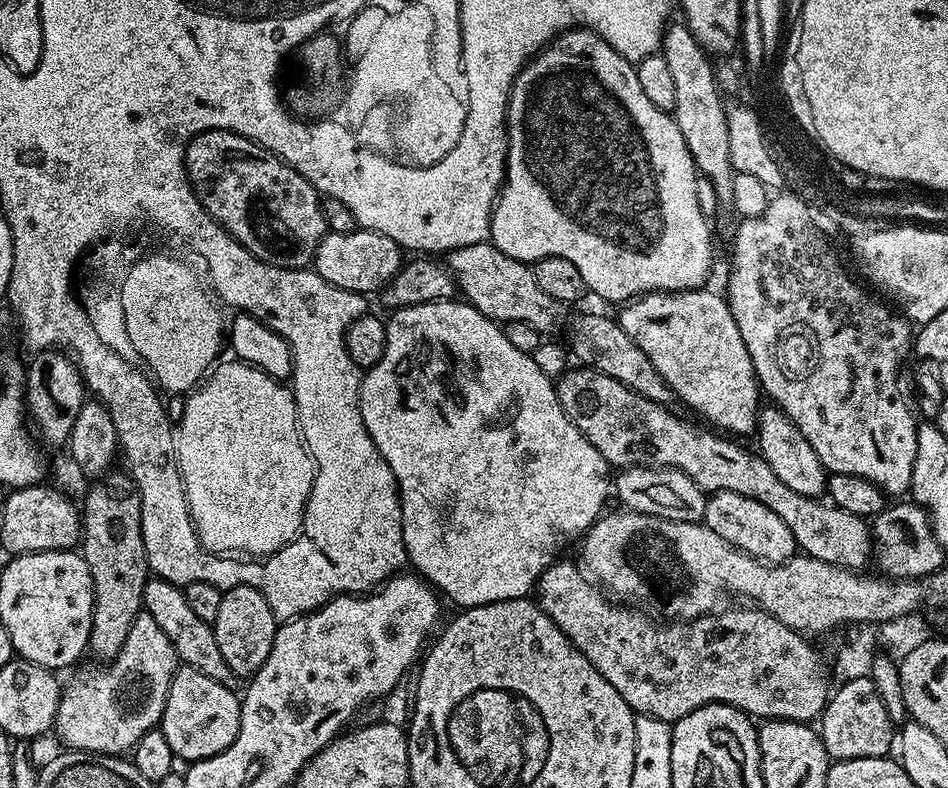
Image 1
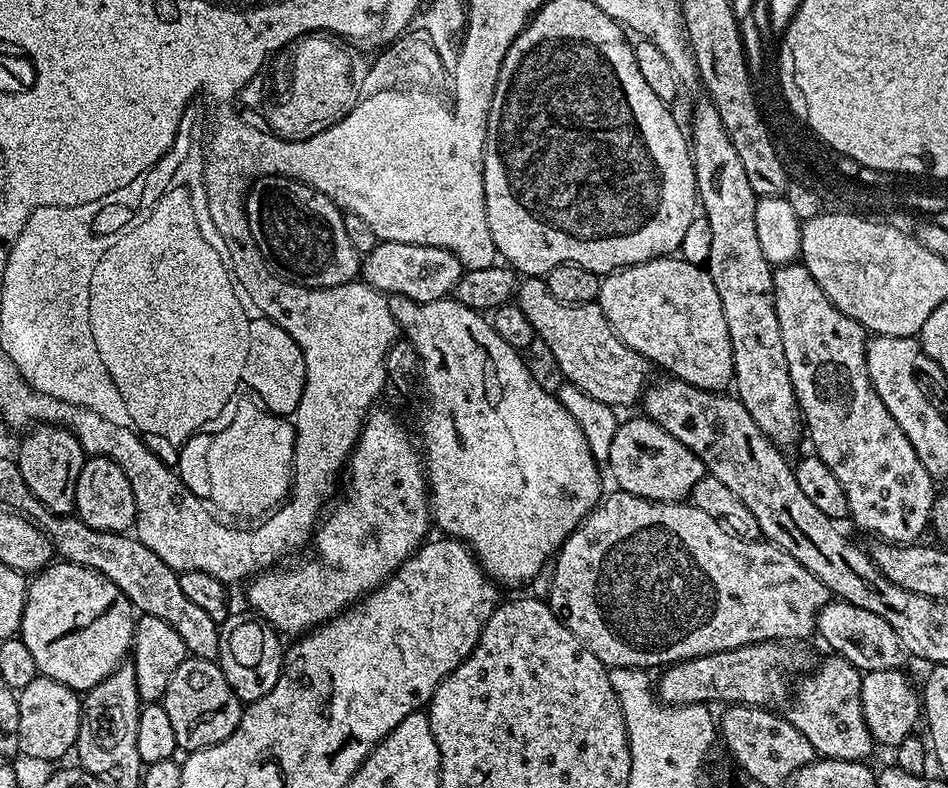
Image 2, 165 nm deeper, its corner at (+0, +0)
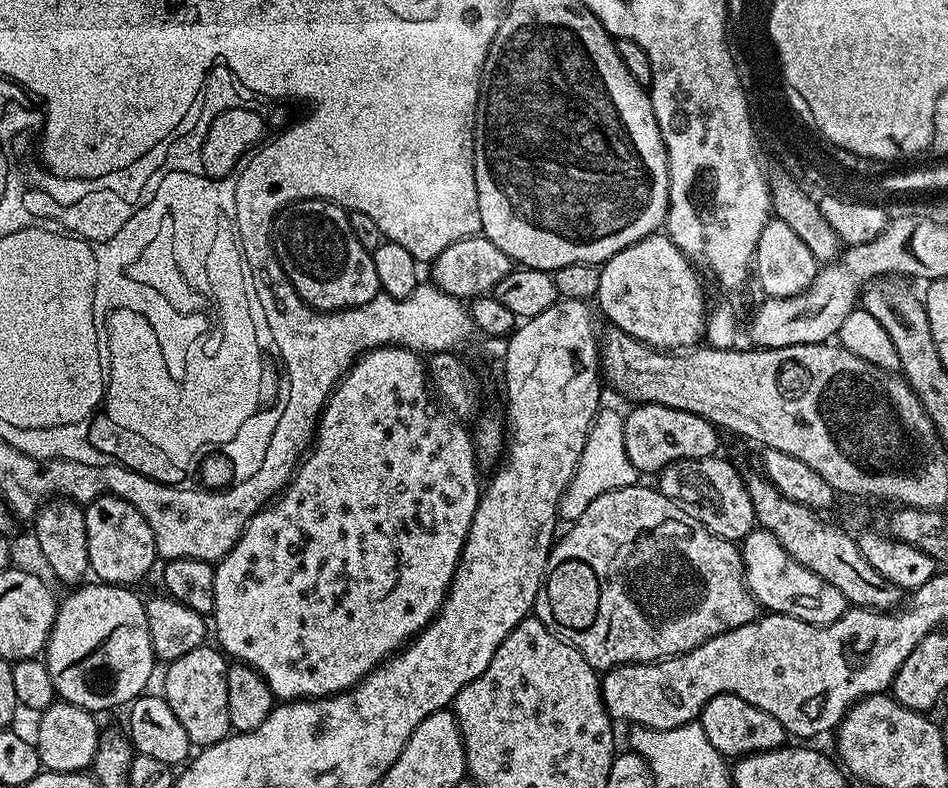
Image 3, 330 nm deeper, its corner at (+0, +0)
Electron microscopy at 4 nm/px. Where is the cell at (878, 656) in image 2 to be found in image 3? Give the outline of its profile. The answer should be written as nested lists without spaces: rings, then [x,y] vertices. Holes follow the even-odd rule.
[[[753,530],[745,536],[740,548],[740,559],[744,562],[744,584],[761,609],[769,613],[781,612],[802,622],[829,624],[846,610],[844,595],[830,582],[826,582],[814,570],[802,566],[774,538],[774,534]]]

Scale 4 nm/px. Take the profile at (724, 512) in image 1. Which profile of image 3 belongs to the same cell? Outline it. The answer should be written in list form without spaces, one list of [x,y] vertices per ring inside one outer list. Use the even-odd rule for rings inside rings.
[[[717,454],[706,458],[679,460],[666,465],[658,473],[658,479],[660,479],[658,491],[674,503],[683,506],[691,516],[698,518],[698,522],[702,522],[702,526],[706,526],[706,530],[710,530],[715,536],[720,536],[723,540],[740,542],[757,527],[754,502],[750,498],[748,485],[742,472],[740,476],[739,470],[730,461],[723,460],[722,457],[723,455]]]

